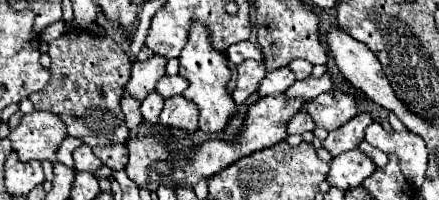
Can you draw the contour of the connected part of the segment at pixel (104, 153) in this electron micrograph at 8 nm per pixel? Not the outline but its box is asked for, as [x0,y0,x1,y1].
[93,145,127,169]

